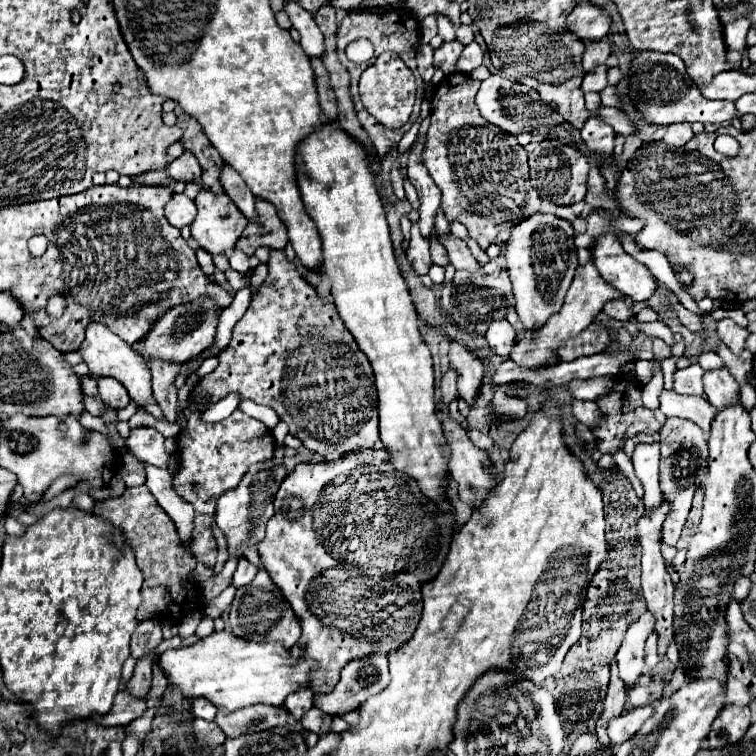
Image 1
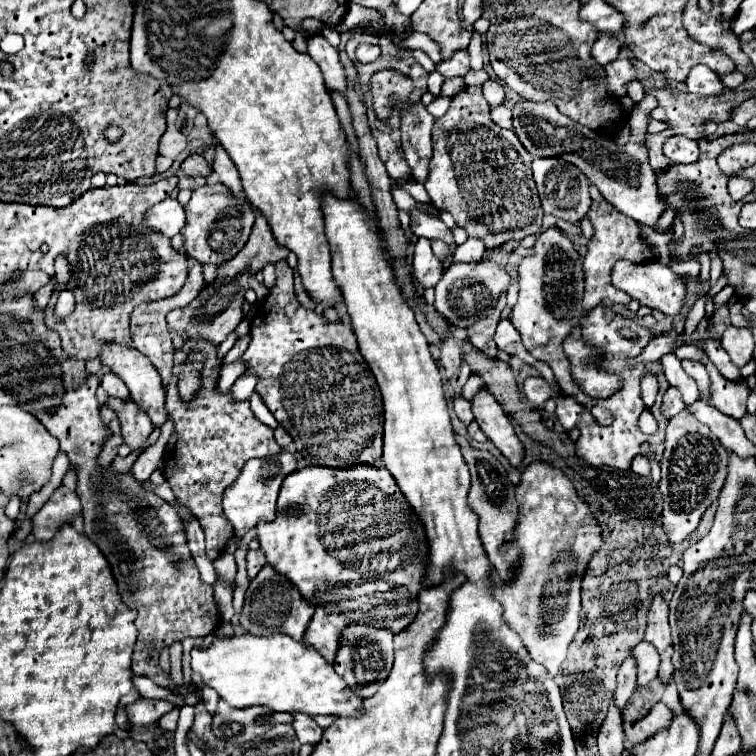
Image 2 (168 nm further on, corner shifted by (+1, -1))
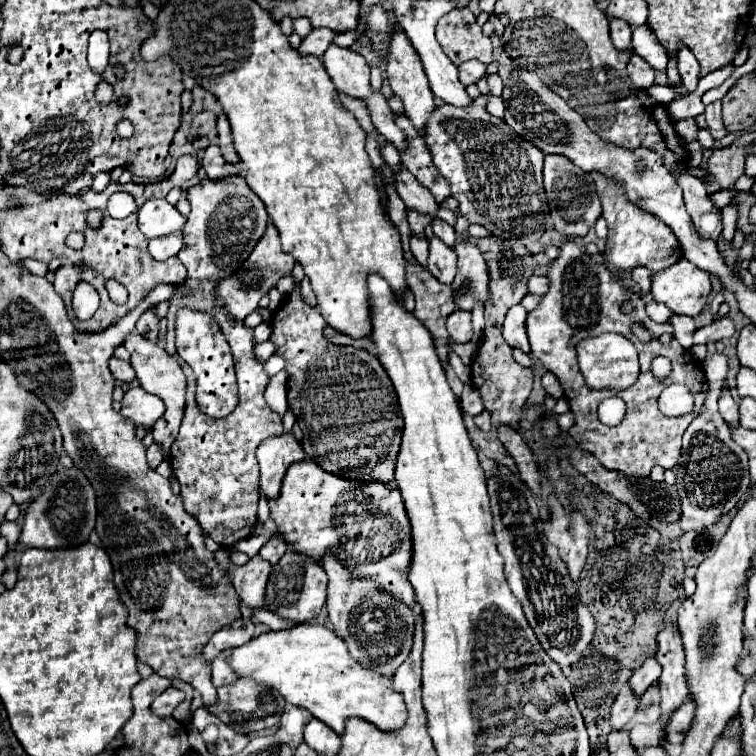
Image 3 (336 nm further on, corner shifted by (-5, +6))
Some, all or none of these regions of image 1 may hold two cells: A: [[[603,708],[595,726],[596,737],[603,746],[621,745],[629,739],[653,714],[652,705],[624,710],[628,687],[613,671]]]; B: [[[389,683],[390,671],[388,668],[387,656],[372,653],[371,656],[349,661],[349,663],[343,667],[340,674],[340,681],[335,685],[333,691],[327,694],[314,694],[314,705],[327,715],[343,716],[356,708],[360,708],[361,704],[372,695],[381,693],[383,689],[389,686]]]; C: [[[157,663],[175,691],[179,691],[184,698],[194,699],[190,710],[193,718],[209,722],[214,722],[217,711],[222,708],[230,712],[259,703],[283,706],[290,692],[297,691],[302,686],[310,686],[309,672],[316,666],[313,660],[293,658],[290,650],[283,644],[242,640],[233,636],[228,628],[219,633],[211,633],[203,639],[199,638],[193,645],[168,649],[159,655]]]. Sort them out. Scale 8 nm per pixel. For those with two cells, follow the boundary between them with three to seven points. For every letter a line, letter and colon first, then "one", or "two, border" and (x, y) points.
A: two, border (624, 710), (614, 716), (606, 726), (606, 733), (612, 745)
B: one
C: two, border (194, 700), (201, 697), (208, 700), (218, 709)

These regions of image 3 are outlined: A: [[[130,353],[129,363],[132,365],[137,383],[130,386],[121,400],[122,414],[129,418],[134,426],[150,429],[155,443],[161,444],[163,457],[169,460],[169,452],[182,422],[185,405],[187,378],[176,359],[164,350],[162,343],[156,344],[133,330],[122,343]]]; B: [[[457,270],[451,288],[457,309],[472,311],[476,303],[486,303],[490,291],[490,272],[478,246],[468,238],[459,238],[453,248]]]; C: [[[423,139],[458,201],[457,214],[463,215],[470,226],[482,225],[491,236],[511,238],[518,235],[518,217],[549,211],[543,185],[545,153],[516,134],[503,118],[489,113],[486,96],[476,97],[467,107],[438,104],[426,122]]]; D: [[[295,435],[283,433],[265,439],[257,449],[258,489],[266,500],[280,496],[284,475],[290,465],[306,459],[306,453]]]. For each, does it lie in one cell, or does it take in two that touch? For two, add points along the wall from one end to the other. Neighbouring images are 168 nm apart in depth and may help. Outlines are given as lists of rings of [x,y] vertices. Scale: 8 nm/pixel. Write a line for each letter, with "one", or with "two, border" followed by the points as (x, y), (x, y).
A: two, border (137, 383), (145, 390), (155, 394), (163, 402), (163, 412), (151, 427), (151, 430)
B: one
C: one
D: one

